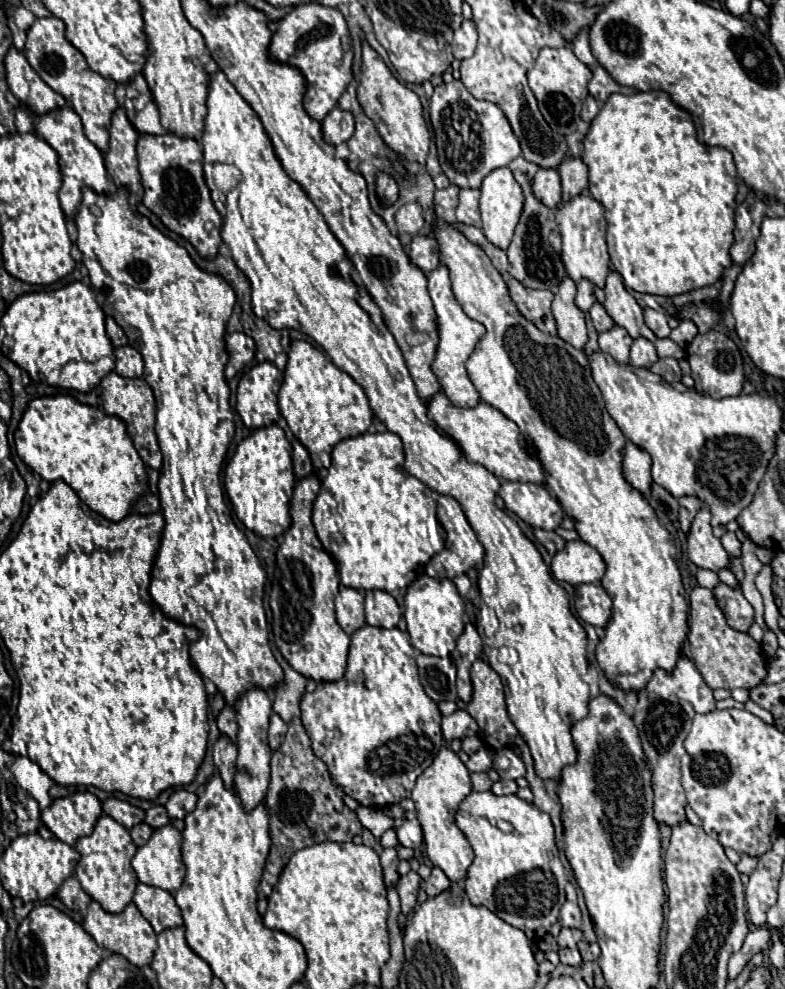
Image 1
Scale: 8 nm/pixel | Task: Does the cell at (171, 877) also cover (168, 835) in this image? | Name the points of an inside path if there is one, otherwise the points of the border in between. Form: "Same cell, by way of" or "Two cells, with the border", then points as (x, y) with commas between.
Same cell, by way of (172, 860)

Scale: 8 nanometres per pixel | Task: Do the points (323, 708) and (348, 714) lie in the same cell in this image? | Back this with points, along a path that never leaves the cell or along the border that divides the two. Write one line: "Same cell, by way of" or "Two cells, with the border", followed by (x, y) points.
Same cell, by way of (323, 711)

